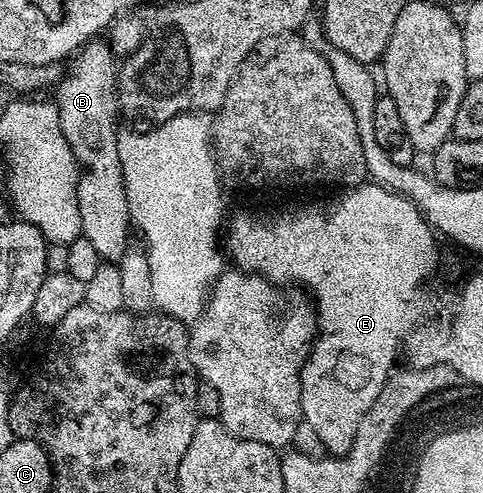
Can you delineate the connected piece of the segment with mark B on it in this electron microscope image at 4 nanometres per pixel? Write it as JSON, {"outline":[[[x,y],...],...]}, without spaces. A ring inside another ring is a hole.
{"outline":[[[97,37],[84,44],[68,65],[66,74],[55,88],[54,102],[62,133],[76,162],[81,166],[76,190],[80,230],[82,238],[90,241],[94,249],[98,249],[101,260],[116,261],[130,246],[128,202],[122,161],[118,157],[118,126],[116,127],[118,59],[112,54],[112,44]]]}

